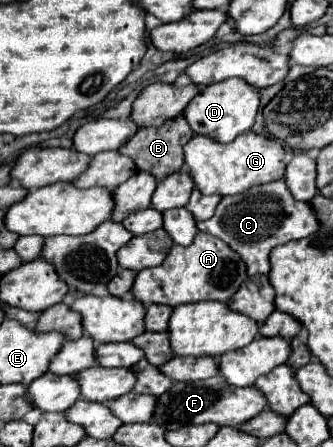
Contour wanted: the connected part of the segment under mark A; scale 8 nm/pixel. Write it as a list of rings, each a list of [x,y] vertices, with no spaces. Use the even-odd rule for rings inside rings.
[[[197,232],[195,240],[191,246],[171,246],[171,252],[167,252],[167,258],[155,266],[149,268],[151,274],[147,274],[147,270],[137,272],[137,278],[133,282],[133,296],[137,302],[143,302],[145,306],[149,304],[167,304],[171,308],[179,306],[179,304],[187,304],[187,302],[203,302],[203,300],[217,300],[217,302],[227,302],[243,284],[243,280],[247,278],[245,272],[245,264],[239,258],[239,254],[235,254],[223,240],[207,234],[207,232]],[[147,276],[151,276],[151,280],[155,278],[159,282],[159,286],[147,286]]]

